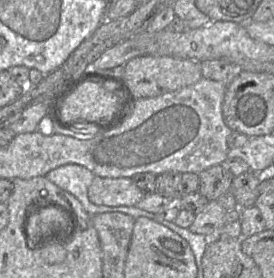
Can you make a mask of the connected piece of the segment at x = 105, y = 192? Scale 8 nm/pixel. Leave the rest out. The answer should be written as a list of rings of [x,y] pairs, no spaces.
[[[95,176],[88,188],[88,198],[95,205],[136,206],[144,195],[132,178]]]

